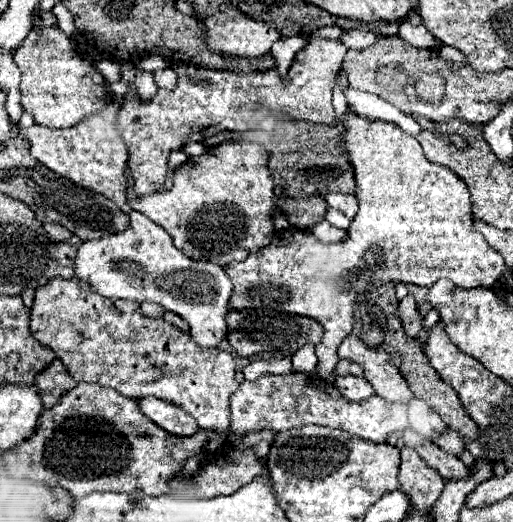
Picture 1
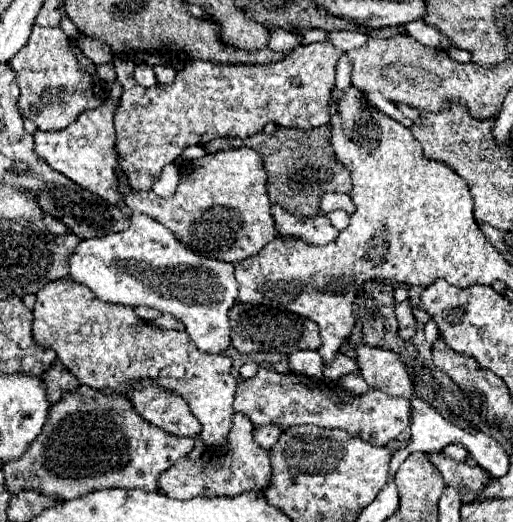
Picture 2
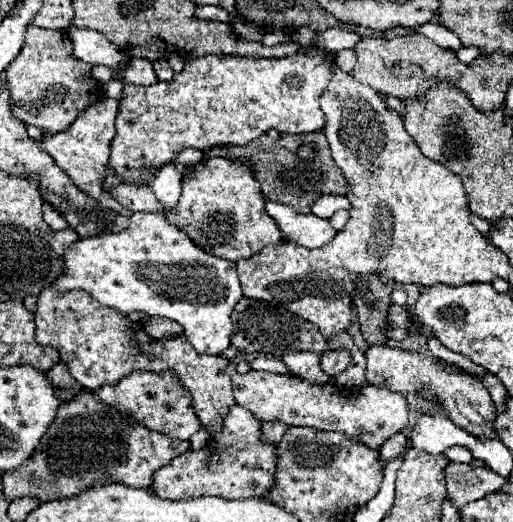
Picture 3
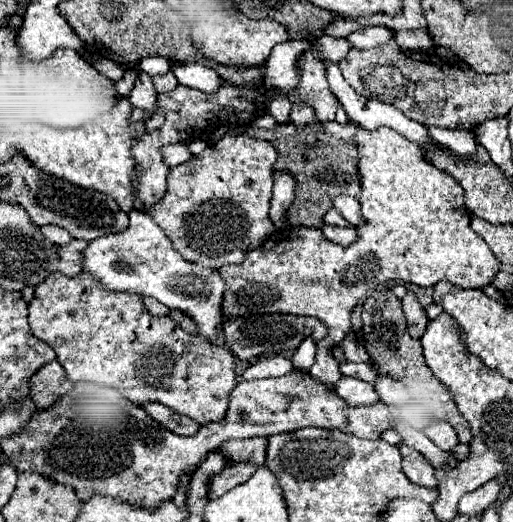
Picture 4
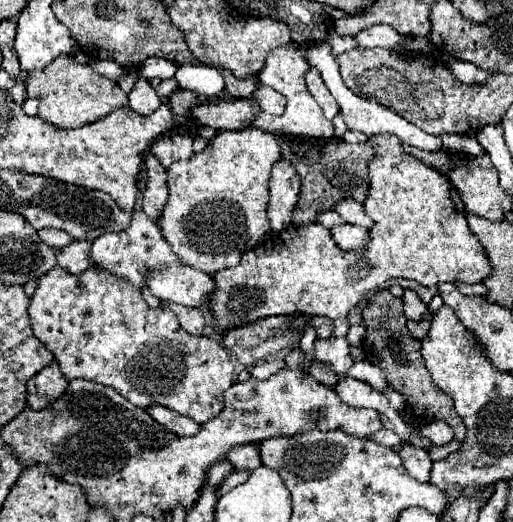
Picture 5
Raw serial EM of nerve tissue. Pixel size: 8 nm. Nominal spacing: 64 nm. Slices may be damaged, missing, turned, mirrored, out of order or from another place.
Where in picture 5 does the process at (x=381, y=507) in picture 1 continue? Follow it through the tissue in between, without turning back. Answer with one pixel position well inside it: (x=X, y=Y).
(x=416, y=521)

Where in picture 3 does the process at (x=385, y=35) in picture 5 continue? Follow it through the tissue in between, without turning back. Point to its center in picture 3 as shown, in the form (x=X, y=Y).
(x=334, y=40)

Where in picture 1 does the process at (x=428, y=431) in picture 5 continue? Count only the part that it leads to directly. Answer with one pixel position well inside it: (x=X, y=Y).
(x=452, y=444)

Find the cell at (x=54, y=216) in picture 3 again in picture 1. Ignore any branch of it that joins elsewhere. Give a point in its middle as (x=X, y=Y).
(x=59, y=233)

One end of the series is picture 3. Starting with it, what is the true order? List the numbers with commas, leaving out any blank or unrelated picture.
3, 2, 1, 4, 5

